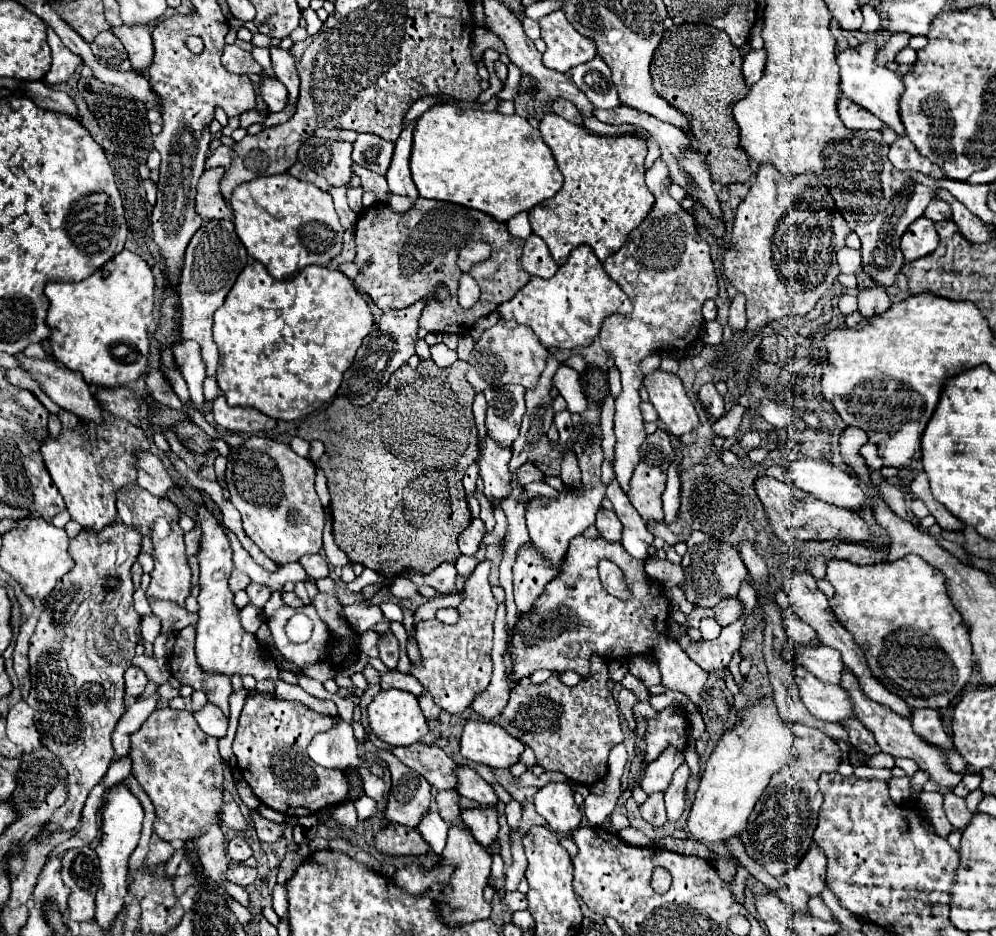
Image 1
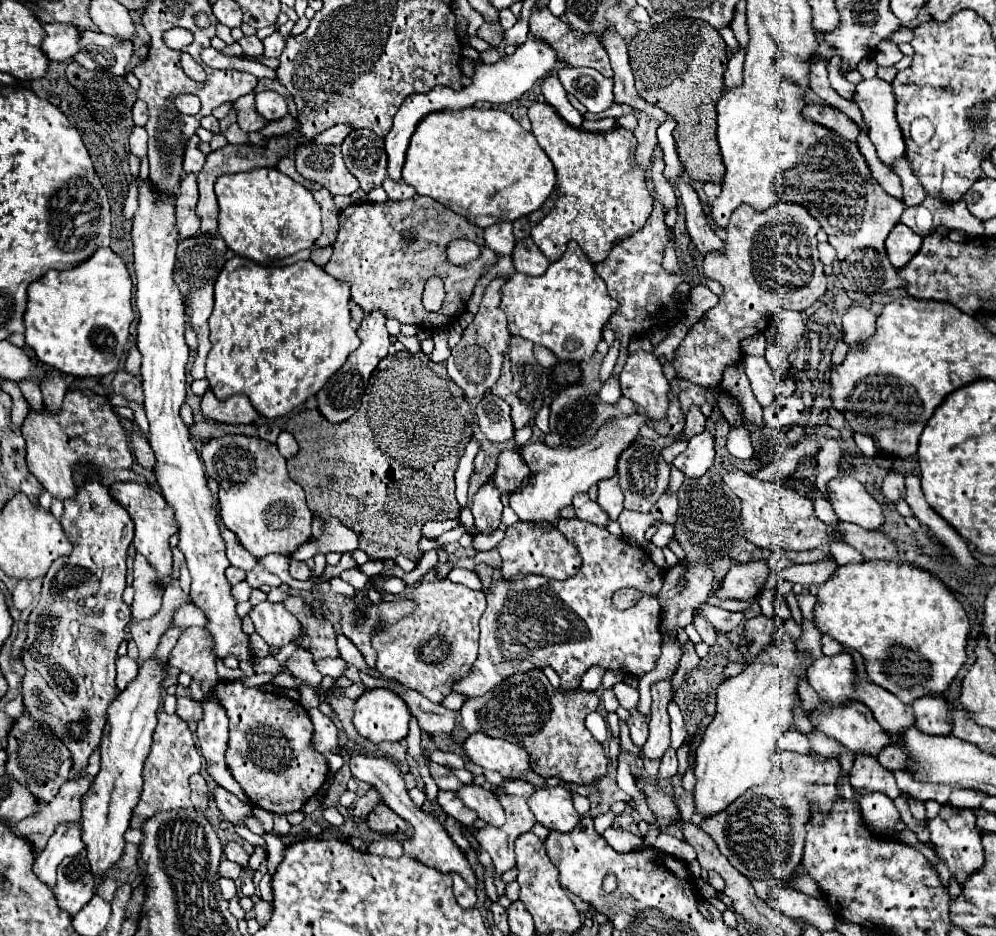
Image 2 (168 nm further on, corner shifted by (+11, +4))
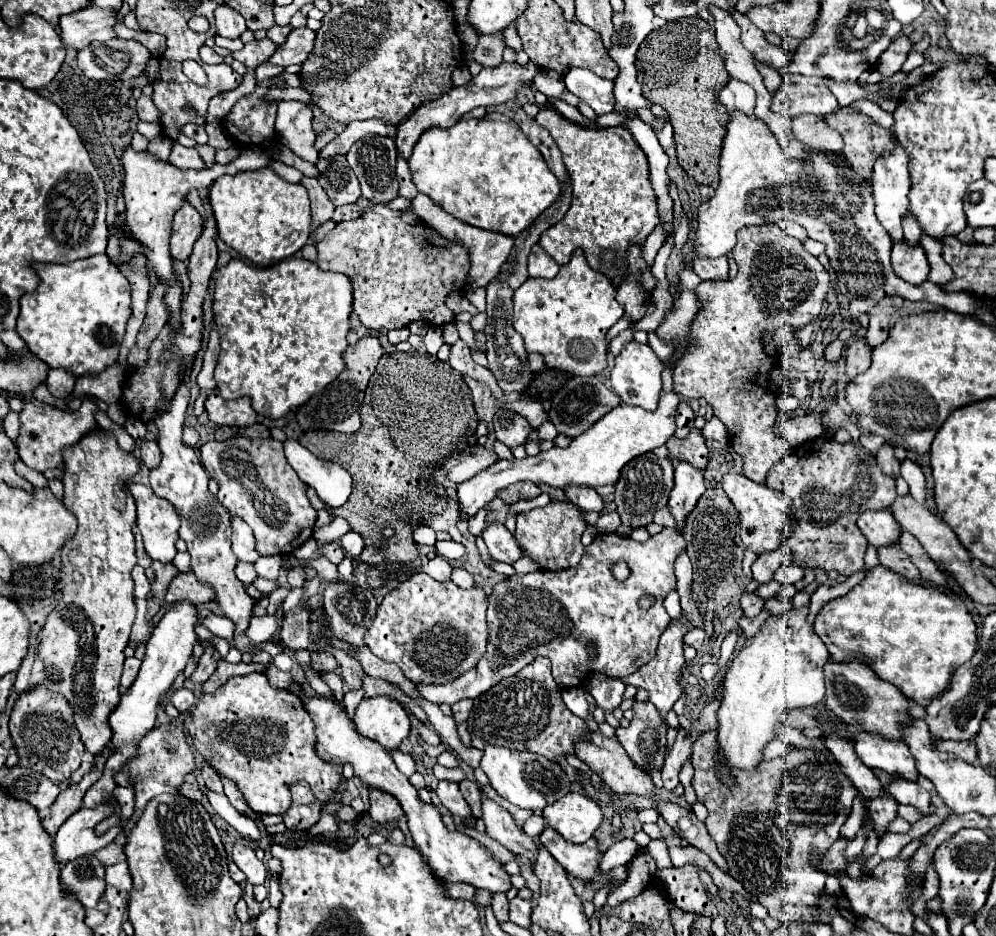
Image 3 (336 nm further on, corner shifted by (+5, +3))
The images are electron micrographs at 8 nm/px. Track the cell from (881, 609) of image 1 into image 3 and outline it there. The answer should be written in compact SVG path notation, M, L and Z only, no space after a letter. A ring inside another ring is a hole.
M882 565L868 571L862 583L858 583L844 597L826 603L816 617L814 629L834 659L842 661L864 659L864 663L868 663L870 669L880 679L896 685L908 699L916 701L922 707L926 707L930 699L946 691L954 671L962 663L972 659L978 641L972 615L968 613L964 601L956 593L932 583L908 581Z

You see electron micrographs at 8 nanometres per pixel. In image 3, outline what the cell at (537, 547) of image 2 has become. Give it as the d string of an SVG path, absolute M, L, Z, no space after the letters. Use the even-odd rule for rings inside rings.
M552 501L546 507L538 507L526 513L518 515L516 523L516 533L514 537L518 539L522 553L534 559L542 569L548 571L560 571L560 569L570 569L576 567L582 553L584 545L580 543L582 533L586 531L588 523L582 517L582 509L572 503L572 501Z

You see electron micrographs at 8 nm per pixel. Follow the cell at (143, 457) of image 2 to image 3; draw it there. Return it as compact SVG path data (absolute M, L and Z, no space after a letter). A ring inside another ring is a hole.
M152 439L152 441L144 441L142 447L140 447L140 453L142 453L142 463L148 465L150 469L158 467L160 463L160 449L158 449L158 443Z

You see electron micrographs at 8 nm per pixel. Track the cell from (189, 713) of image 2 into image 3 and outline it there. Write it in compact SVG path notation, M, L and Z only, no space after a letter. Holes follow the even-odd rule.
M180 687L180 689L176 689L176 691L170 695L170 703L172 703L180 713L186 713L186 711L190 711L192 705L194 705L194 695L192 695L190 689Z

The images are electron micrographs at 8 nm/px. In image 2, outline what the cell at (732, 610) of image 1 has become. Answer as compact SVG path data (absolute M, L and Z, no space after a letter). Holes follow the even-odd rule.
M764 560L734 564L712 596L716 600L750 600L768 580L768 572L770 568Z

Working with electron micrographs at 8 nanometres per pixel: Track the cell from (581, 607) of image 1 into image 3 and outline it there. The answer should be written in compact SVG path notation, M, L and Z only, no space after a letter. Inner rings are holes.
M664 529L662 533L650 537L644 543L638 543L630 537L620 537L616 533L604 533L596 535L594 541L584 549L584 555L578 563L578 567L568 571L536 571L526 575L512 575L502 583L496 583L490 593L490 605L488 605L488 645L486 655L478 661L478 665L466 675L460 675L454 679L454 683L446 685L422 685L416 683L418 697L434 703L434 705L454 705L460 699L476 699L484 691L488 691L498 681L516 675L520 669L524 669L528 663L532 663L538 655L548 657L552 661L552 677L558 683L560 689L578 687L586 681L588 673L606 673L608 677L626 677L638 667L646 665L658 647L658 639L662 631L670 625L670 617L662 605L666 595L676 589L676 575L674 575L674 561L680 553L686 551L686 541L680 531ZM624 559L630 565L632 575L626 581L616 581L612 577L610 567ZM644 595L652 595L658 599L650 609L638 607L638 601ZM594 641L598 655L590 659L586 645Z

